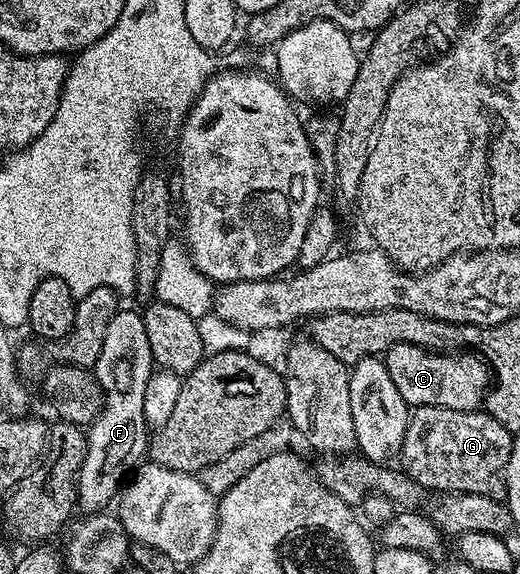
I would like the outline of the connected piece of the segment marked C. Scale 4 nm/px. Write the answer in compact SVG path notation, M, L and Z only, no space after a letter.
M399 342L384 351L384 366L398 388L398 396L409 407L445 406L455 410L480 410L490 390L490 371L487 362L476 352L437 352L424 350L414 344Z

